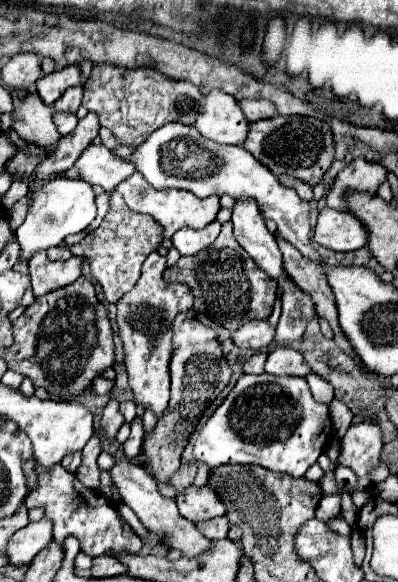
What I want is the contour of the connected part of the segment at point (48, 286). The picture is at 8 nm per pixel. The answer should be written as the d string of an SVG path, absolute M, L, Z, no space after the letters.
M45 252L33 254L29 260L33 294L39 298L47 292L53 292L57 288L63 288L65 284L75 282L81 276L83 260L85 258L81 258L81 256L71 256L69 260L51 262L51 260L47 260Z

